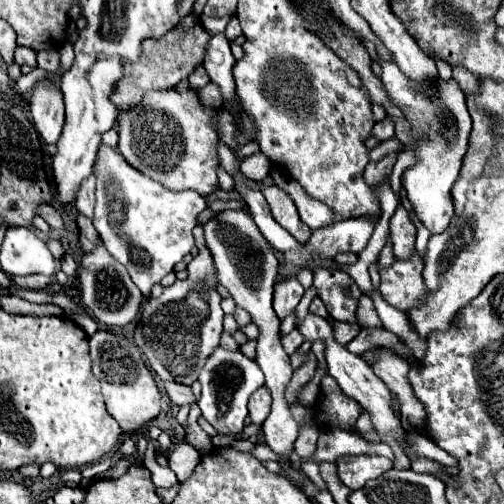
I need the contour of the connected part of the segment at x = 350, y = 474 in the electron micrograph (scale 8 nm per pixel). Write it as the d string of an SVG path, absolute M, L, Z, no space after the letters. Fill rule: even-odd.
M343 455L335 463L339 479L347 487L361 487L369 479L375 479L393 467L393 463L383 461L381 455Z

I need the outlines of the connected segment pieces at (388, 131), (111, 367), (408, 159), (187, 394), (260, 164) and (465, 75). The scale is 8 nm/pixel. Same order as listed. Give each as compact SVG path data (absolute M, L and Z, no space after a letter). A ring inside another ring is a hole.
M387 115L383 121L377 121L375 127L373 127L373 137L379 137L381 141L389 139L395 135L395 125L393 125L393 119Z
M97 331L89 337L91 371L101 381L101 393L109 415L123 427L125 433L145 427L161 411L161 391L155 377L145 367L141 353L133 341L123 335L113 335L109 331Z
M405 149L398 154L397 161L393 167L390 177L390 185L395 195L401 201L400 188L403 173L416 163L416 154L413 149Z
M165 383L165 391L175 405L193 405L195 403L195 395L193 395L191 387L187 387L187 385Z
M263 153L253 154L243 159L240 165L241 173L253 181L261 181L269 175L271 161Z
M453 67L453 79L459 83L461 91L465 93L465 97L473 95L477 89L477 79L463 67Z

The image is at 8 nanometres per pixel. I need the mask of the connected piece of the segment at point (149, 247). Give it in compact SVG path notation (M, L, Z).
M107 145L99 147L95 177L97 205L93 225L107 251L127 267L133 283L147 297L151 287L171 273L195 247L191 231L197 225L197 215L207 207L207 201L195 191L171 193L169 189L163 189L163 185L133 169L119 151Z

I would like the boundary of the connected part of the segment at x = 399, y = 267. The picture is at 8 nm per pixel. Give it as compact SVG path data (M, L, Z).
M417 253L409 261L395 261L389 269L381 269L381 295L399 309L407 311L421 303L427 289L423 285L423 263Z

